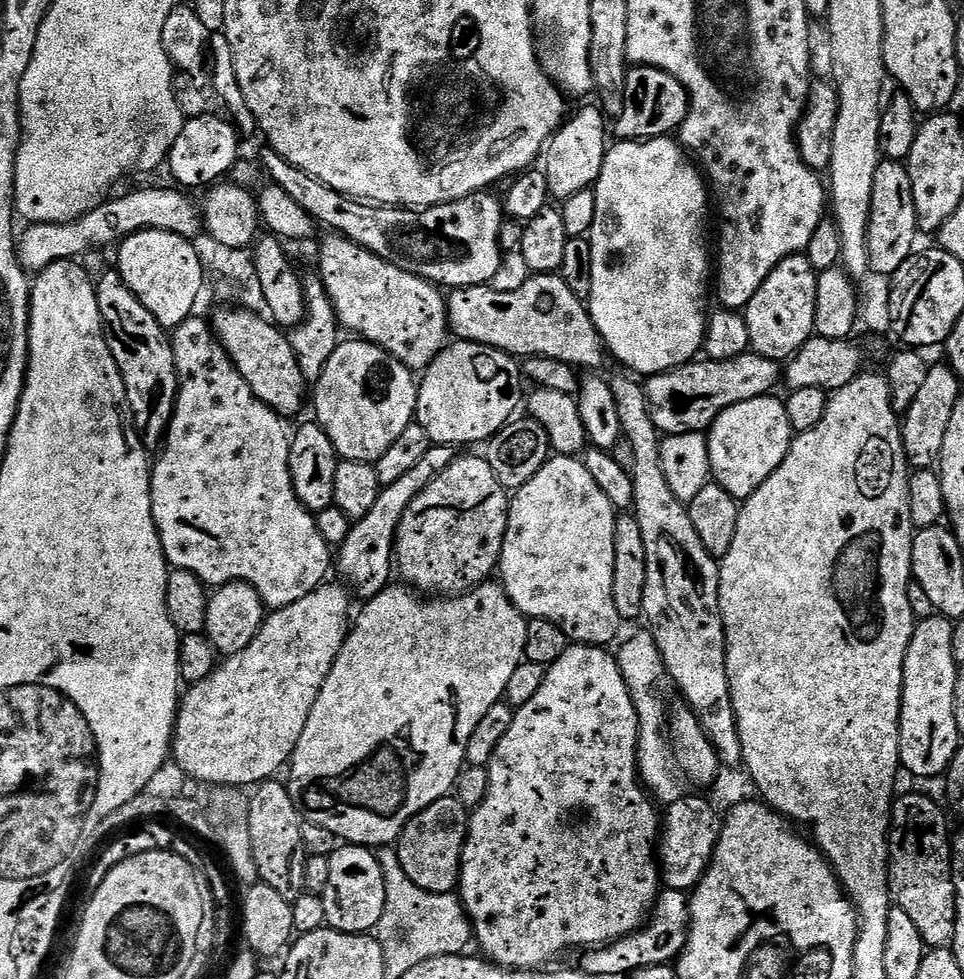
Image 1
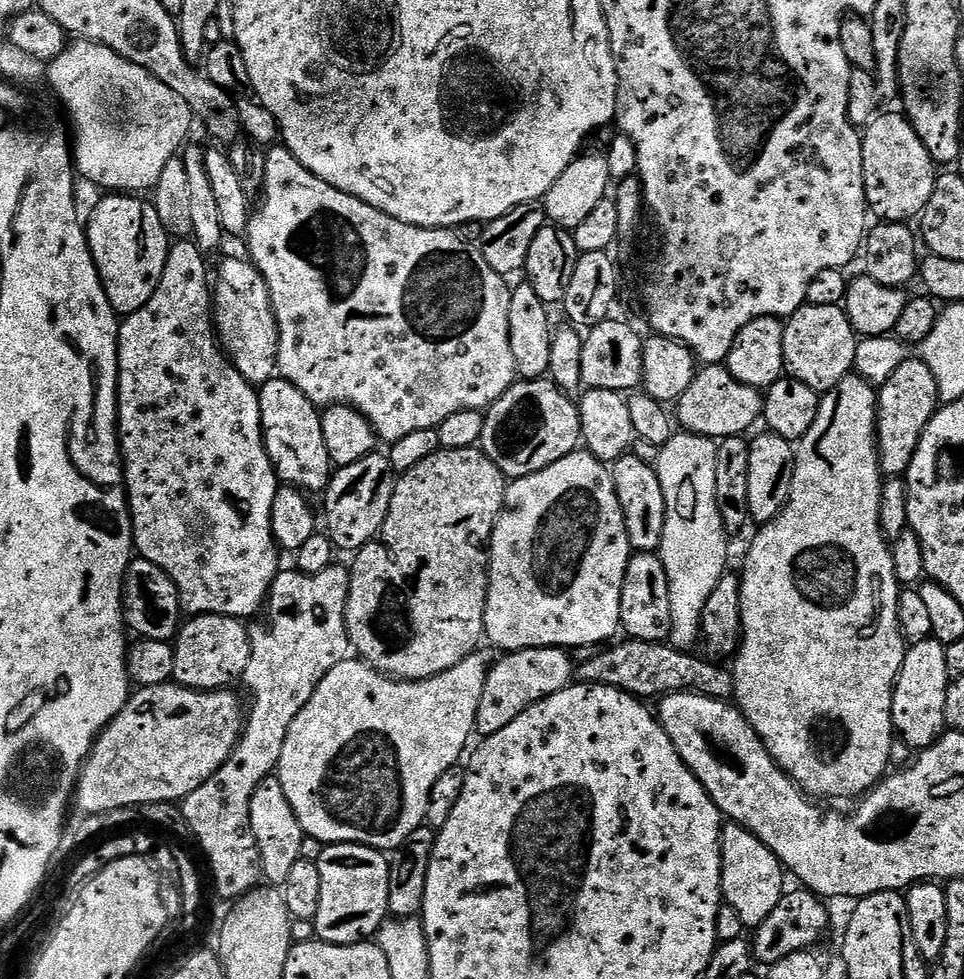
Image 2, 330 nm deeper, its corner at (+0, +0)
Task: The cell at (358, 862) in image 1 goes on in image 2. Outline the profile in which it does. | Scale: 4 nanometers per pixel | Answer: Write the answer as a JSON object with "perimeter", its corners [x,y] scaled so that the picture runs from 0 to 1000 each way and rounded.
{"perimeter":[[[341,862],[335,869],[332,879],[328,880],[330,885],[330,893],[334,893],[334,917],[330,921],[330,934],[327,941],[329,946],[329,957],[337,960],[340,964],[376,964],[385,961],[387,957],[393,953],[394,947],[398,941],[404,939],[405,933],[402,931],[402,914],[405,913],[405,901],[407,900],[407,888],[405,886],[405,878],[395,867],[385,866],[379,862]]]}

